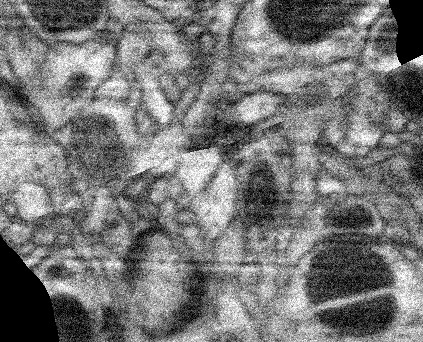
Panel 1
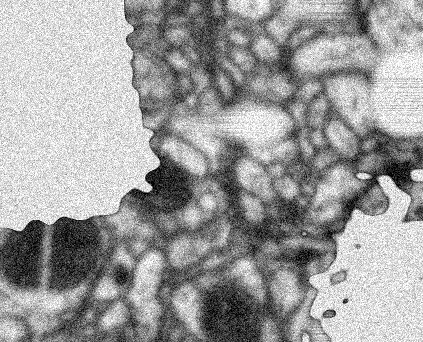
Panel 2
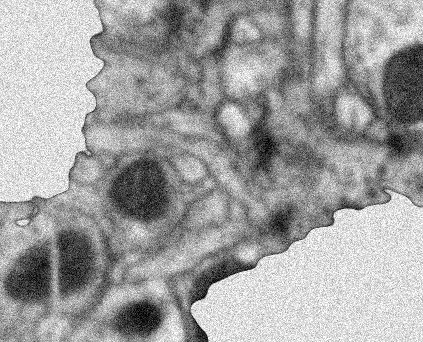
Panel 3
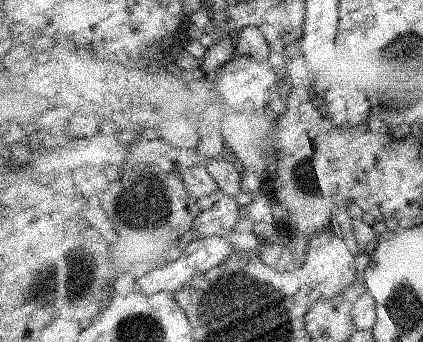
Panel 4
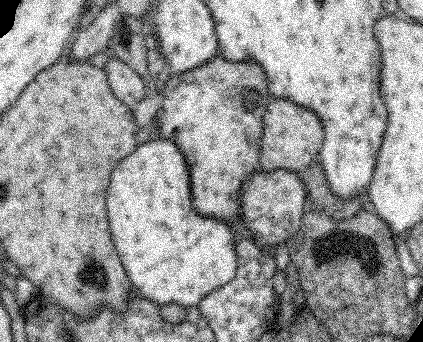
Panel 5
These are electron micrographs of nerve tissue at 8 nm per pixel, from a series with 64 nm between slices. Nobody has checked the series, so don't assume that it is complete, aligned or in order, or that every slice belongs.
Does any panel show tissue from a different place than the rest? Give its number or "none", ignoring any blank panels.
5

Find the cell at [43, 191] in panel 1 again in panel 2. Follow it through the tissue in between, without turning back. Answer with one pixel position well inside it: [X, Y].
[254, 2]

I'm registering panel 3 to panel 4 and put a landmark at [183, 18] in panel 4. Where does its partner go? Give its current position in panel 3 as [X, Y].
[176, 5]

